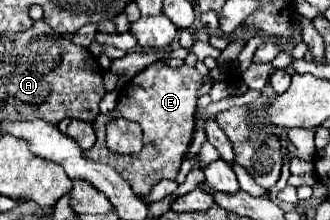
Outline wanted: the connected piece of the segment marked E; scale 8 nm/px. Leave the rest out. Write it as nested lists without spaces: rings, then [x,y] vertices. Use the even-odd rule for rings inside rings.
[[[162,62],[150,64],[146,70],[136,74],[132,80],[124,84],[118,96],[118,106],[110,114],[100,114],[94,120],[94,132],[98,136],[96,144],[86,152],[94,162],[106,162],[114,170],[118,170],[132,186],[134,194],[140,198],[146,198],[150,190],[164,178],[176,178],[180,164],[184,160],[184,154],[192,142],[194,126],[196,126],[196,100],[198,100],[198,88],[202,86],[202,76],[196,72],[196,68],[170,68]],[[114,118],[128,118],[142,126],[144,134],[144,146],[140,154],[128,154],[120,156],[108,150],[106,146],[106,124]]]

